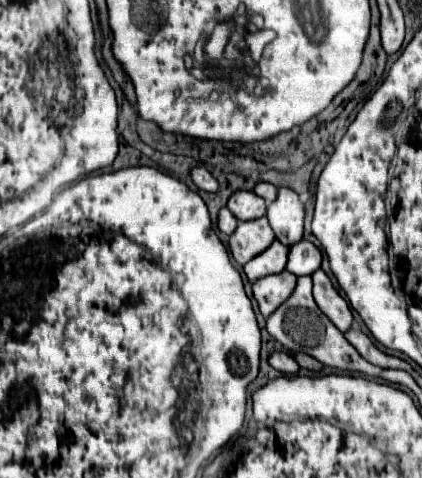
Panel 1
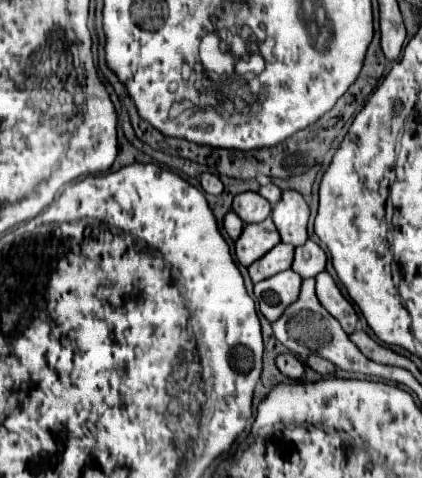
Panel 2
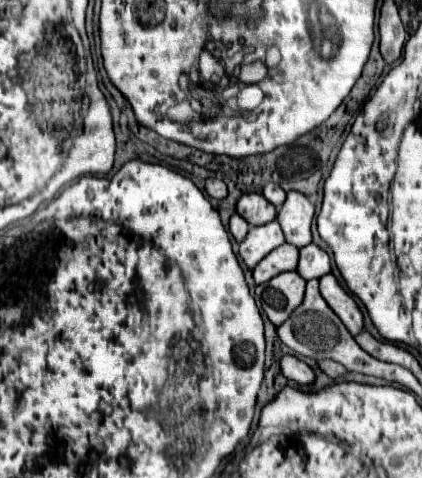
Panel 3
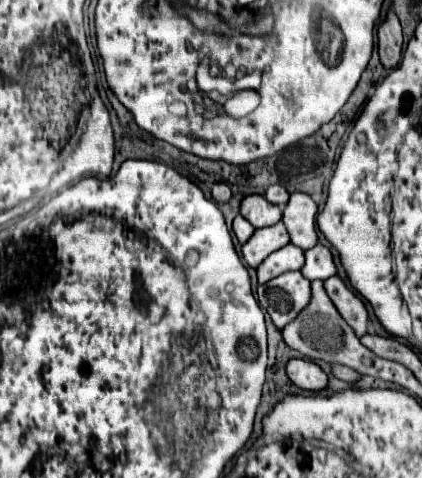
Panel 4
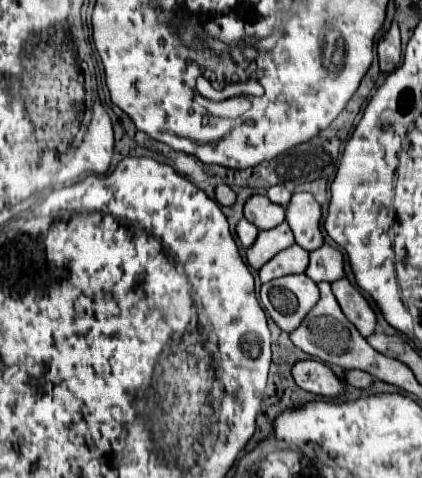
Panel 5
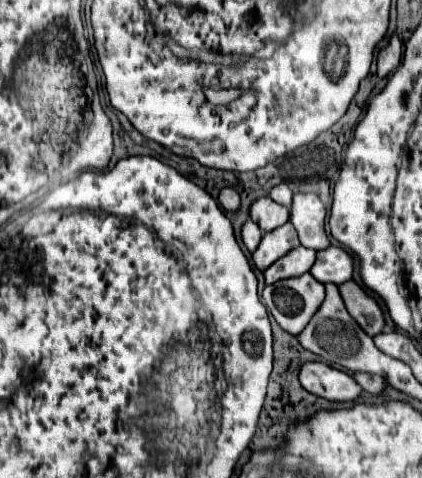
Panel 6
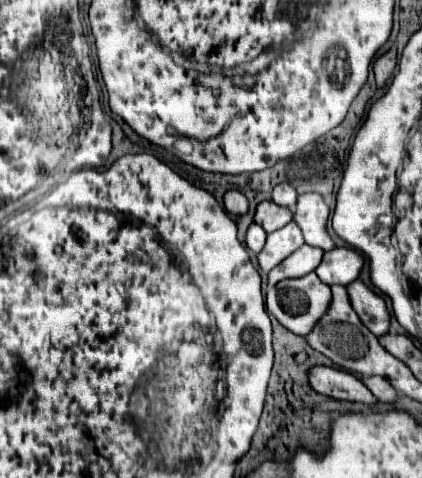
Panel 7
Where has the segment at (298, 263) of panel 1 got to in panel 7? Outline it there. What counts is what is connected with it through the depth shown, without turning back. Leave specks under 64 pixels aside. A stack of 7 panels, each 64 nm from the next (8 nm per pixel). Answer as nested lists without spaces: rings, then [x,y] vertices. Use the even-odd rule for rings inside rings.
[[[334,248],[324,254],[324,260],[320,268],[316,268],[316,274],[328,286],[332,284],[348,286],[360,276],[362,268],[364,268],[364,258],[360,252],[352,248]]]

